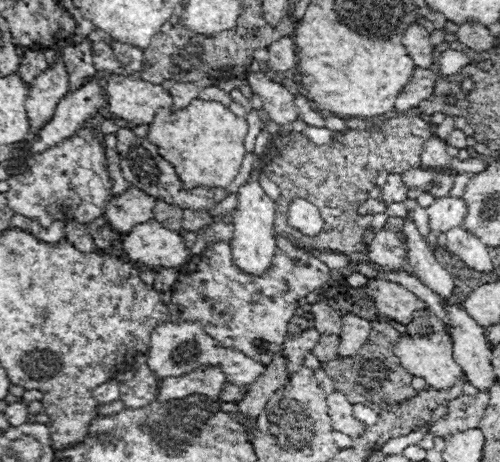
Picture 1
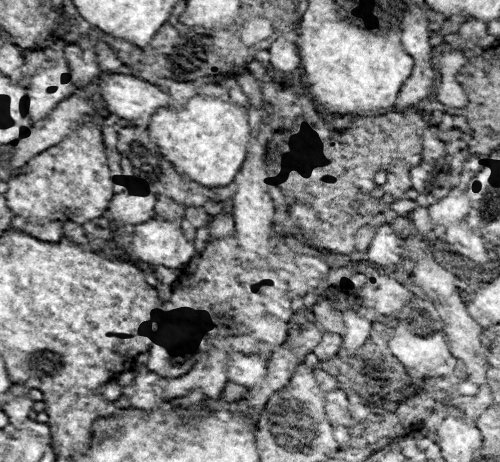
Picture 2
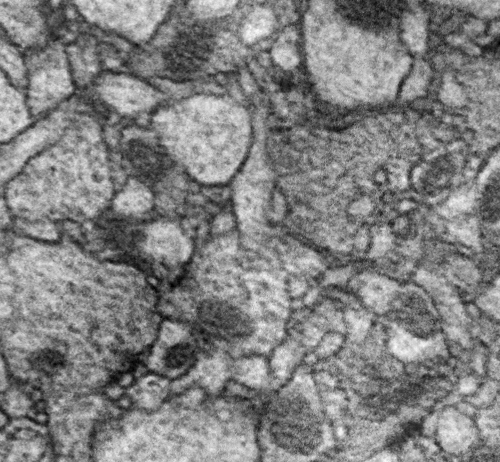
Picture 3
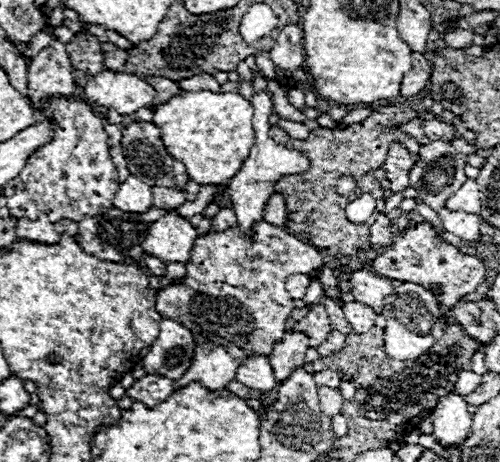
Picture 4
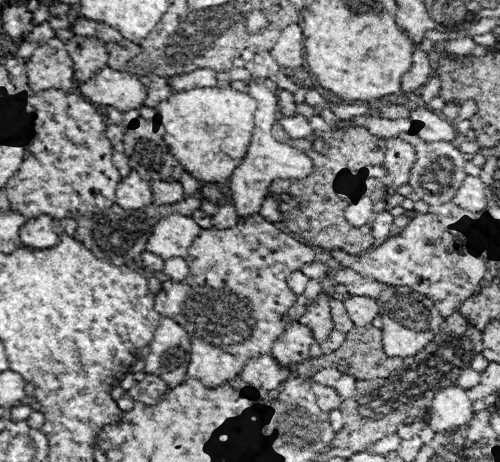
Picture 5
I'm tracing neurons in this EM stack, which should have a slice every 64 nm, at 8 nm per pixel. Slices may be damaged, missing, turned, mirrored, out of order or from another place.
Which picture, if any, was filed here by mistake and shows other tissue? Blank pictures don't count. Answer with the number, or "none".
none

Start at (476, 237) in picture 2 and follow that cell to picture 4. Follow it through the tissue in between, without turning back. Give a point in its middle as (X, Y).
(467, 226)

